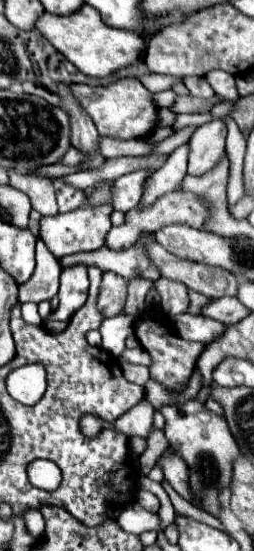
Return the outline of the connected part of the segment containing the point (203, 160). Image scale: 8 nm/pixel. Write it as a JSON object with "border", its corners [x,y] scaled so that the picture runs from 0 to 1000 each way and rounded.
{"border":[[[843,216],[756,245],[756,274],[740,285],[740,314],[803,318],[850,303],[890,278],[890,223]]]}

